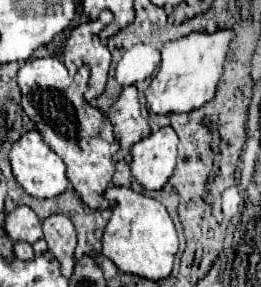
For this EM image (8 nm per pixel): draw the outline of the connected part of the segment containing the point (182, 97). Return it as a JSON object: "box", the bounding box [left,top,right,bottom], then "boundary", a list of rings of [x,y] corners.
{"box":[146,28,234,114],"boundary":[[[224,28],[212,34],[208,32],[190,32],[178,40],[164,44],[162,64],[156,76],[152,78],[146,90],[148,110],[154,114],[172,114],[172,112],[192,112],[216,96],[220,76],[224,72],[224,60],[234,40],[234,30]]]}

